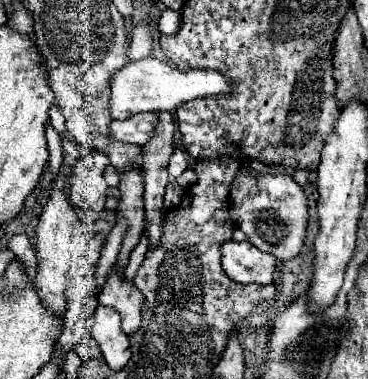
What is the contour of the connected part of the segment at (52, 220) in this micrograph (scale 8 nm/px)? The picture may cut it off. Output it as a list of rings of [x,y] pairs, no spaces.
[[[56,177],[54,189],[44,205],[44,211],[40,215],[40,223],[36,227],[36,255],[38,255],[38,271],[34,277],[34,289],[38,291],[42,305],[48,307],[54,315],[64,317],[66,313],[66,273],[70,269],[70,261],[76,253],[76,249],[80,245],[86,243],[88,235],[86,235],[86,227],[82,225],[78,213],[74,211],[74,207],[68,203],[68,195],[66,195],[66,185],[62,177]]]

